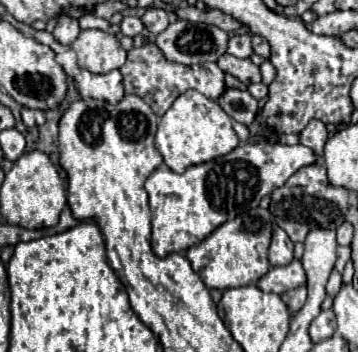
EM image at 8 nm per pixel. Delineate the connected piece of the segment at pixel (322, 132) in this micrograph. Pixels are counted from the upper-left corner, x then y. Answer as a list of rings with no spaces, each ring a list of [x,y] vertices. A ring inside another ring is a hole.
[[[312,119],[300,133],[300,143],[310,147],[316,155],[322,155],[322,149],[324,149],[324,143],[328,139],[328,131],[326,131],[326,125],[318,119]]]

